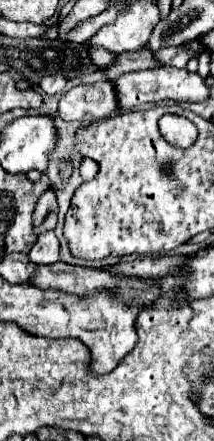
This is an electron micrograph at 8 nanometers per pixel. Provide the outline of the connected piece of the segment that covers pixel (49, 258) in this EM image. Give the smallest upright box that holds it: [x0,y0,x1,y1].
[30,231,60,265]

